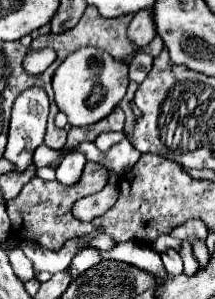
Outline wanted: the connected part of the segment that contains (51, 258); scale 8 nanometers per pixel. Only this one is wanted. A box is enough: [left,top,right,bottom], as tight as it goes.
[21,227,105,273]

